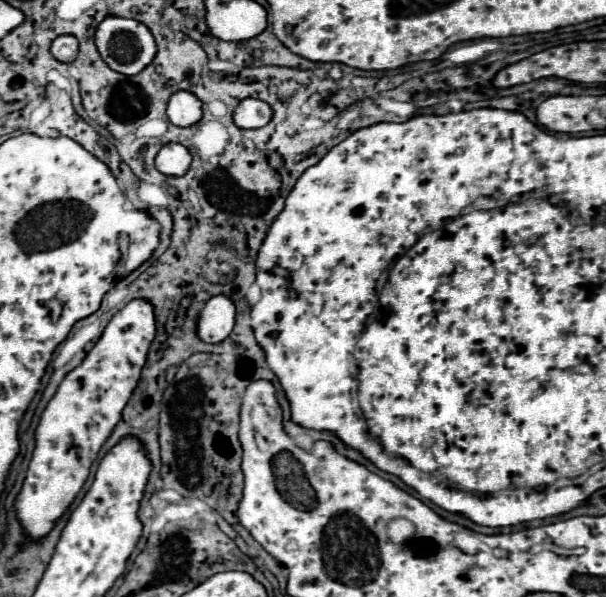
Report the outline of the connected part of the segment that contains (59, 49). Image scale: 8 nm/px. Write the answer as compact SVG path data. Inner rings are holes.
M60 35L52 41L52 55L62 63L72 63L78 57L78 39L72 35Z

